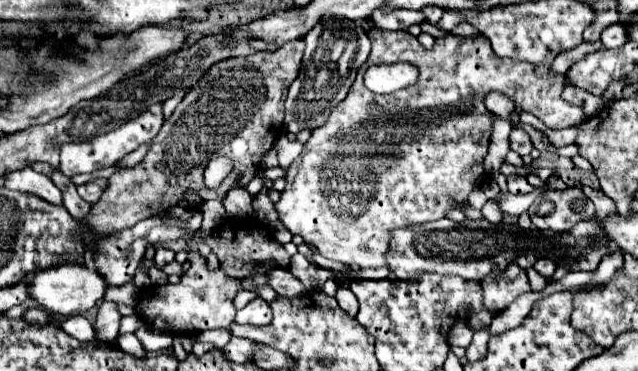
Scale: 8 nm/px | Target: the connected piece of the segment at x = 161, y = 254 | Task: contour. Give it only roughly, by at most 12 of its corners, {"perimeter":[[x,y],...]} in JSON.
{"perimeter":[[156,249],[154,265],[162,269],[174,261],[174,251]]}

